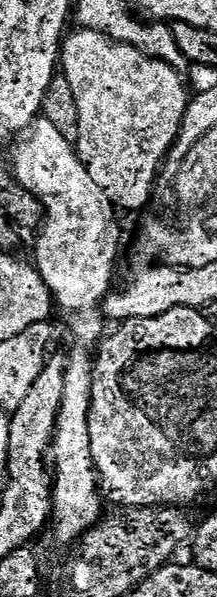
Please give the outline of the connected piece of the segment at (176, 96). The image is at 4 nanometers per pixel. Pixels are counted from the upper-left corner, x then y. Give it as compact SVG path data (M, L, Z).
M85 29L85 31L75 31L66 36L61 44L61 75L67 78L67 83L71 86L71 95L75 98L75 111L79 114L79 143L77 139L77 150L79 158L87 167L87 172L93 177L94 183L111 199L116 208L127 211L139 211L143 206L148 206L153 192L157 187L157 180L171 154L171 148L175 146L176 139L179 138L179 131L183 128L183 119L186 117L187 106L189 104L189 94L187 87L183 84L183 79L167 63L162 63L159 59L150 59L146 50L133 47L127 43L119 43L111 39L105 32Z

